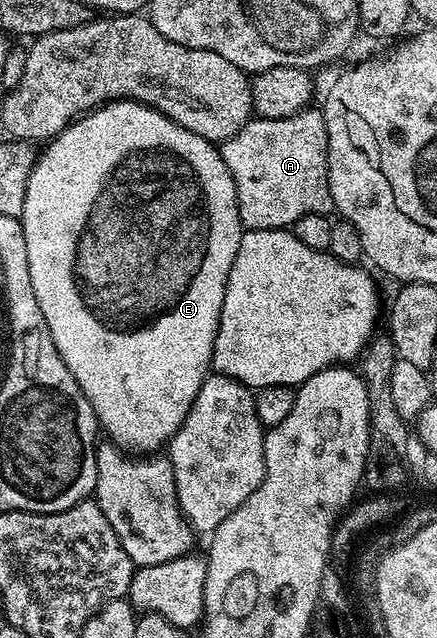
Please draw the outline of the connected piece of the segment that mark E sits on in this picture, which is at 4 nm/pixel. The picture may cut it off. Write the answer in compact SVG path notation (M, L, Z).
M132 99L128 101L107 101L104 105L94 109L92 113L86 113L78 117L61 134L52 138L40 150L37 162L34 163L33 170L29 176L23 211L19 220L23 227L23 235L27 239L27 263L31 267L31 287L35 287L35 299L39 299L39 311L43 311L43 319L47 319L47 331L51 331L51 339L55 339L55 347L59 351L59 355L63 359L63 363L67 363L67 371L71 371L71 375L75 375L75 383L79 383L83 395L91 403L91 407L97 416L98 426L103 430L104 436L105 433L109 436L106 438L112 444L116 445L119 449L124 449L130 455L156 454L160 450L157 449L160 445L161 448L168 446L169 440L171 440L175 435L175 431L183 423L187 411L193 406L195 395L199 395L199 387L203 384L206 377L210 376L213 364L213 344L215 343L215 335L219 331L219 319L223 311L223 295L227 287L229 272L235 263L235 255L239 251L239 243L241 242L243 226L239 219L239 203L237 202L237 192L235 191L235 179L231 179L231 171L227 171L227 163L223 163L220 148L214 142L187 131L187 127L179 127L179 123L167 119L159 110L153 109L149 105L140 105L139 102Z

